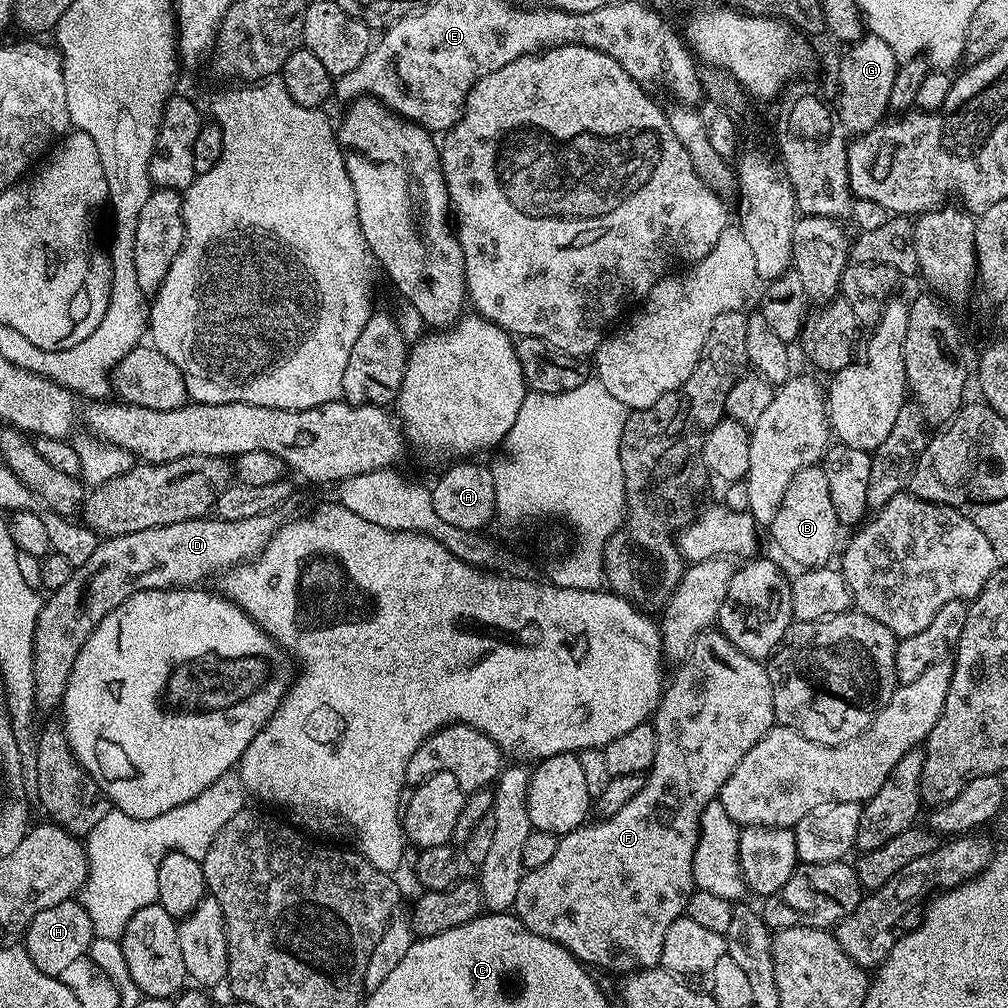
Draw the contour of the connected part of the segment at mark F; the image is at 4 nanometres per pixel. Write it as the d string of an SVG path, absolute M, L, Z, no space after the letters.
M709 630L698 634L688 651L688 657L679 665L676 677L671 677L670 683L665 687L663 696L660 697L660 704L654 713L654 727L658 734L658 750L654 750L654 762L644 776L644 785L618 814L597 819L597 824L593 822L585 823L576 828L573 832L567 832L560 837L558 850L554 850L554 855L547 862L537 868L527 869L518 886L518 898L514 905L514 915L517 916L531 932L538 934L542 938L550 938L556 944L563 946L567 952L571 952L581 964L596 968L609 968L612 972L627 974L636 972L640 968L655 968L662 958L662 942L666 942L666 930L670 930L670 922L674 922L679 916L685 915L688 910L688 900L694 891L694 881L692 879L692 863L696 847L700 841L700 819L706 810L706 806L711 800L719 797L722 786L730 774L746 758L746 750L758 742L758 738L765 736L776 724L774 714L774 694L772 693L772 683L768 677L767 667L757 657L748 656L730 638L726 638L719 630Z

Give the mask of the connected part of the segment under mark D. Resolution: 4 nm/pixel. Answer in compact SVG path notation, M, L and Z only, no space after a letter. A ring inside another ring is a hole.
M289 498L280 505L279 508L270 510L266 514L258 514L254 518L242 518L241 520L222 520L219 518L201 518L198 520L187 520L186 522L174 522L170 526L162 526L161 528L151 528L150 530L134 530L134 534L122 534L121 536L109 536L101 539L96 545L94 554L90 554L87 562L82 562L82 566L72 569L70 578L65 582L59 590L54 590L41 603L40 613L38 614L38 622L34 626L34 690L36 691L36 707L44 710L44 708L52 708L61 703L64 699L64 691L66 690L66 682L70 678L70 670L74 666L74 662L78 658L78 654L82 650L82 646L86 646L86 642L90 638L90 634L94 634L94 630L102 622L102 618L106 618L106 614L110 614L118 606L122 606L122 602L126 602L134 594L139 592L149 592L155 588L191 588L193 586L203 585L203 580L208 580L212 575L223 574L230 568L236 567L238 564L246 564L250 560L255 560L257 556L262 554L262 550L270 542L270 538L277 530L284 527L289 520L297 515L295 499Z

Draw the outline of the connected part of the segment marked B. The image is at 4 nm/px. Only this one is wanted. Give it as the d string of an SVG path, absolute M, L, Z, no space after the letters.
M823 467L803 468L798 470L798 474L794 474L790 486L786 486L782 506L778 506L778 514L774 514L770 531L781 554L786 559L801 564L801 569L825 567L831 561L828 559L837 555L836 539L842 532L842 526L834 514L834 502L830 502L830 486L826 482Z

